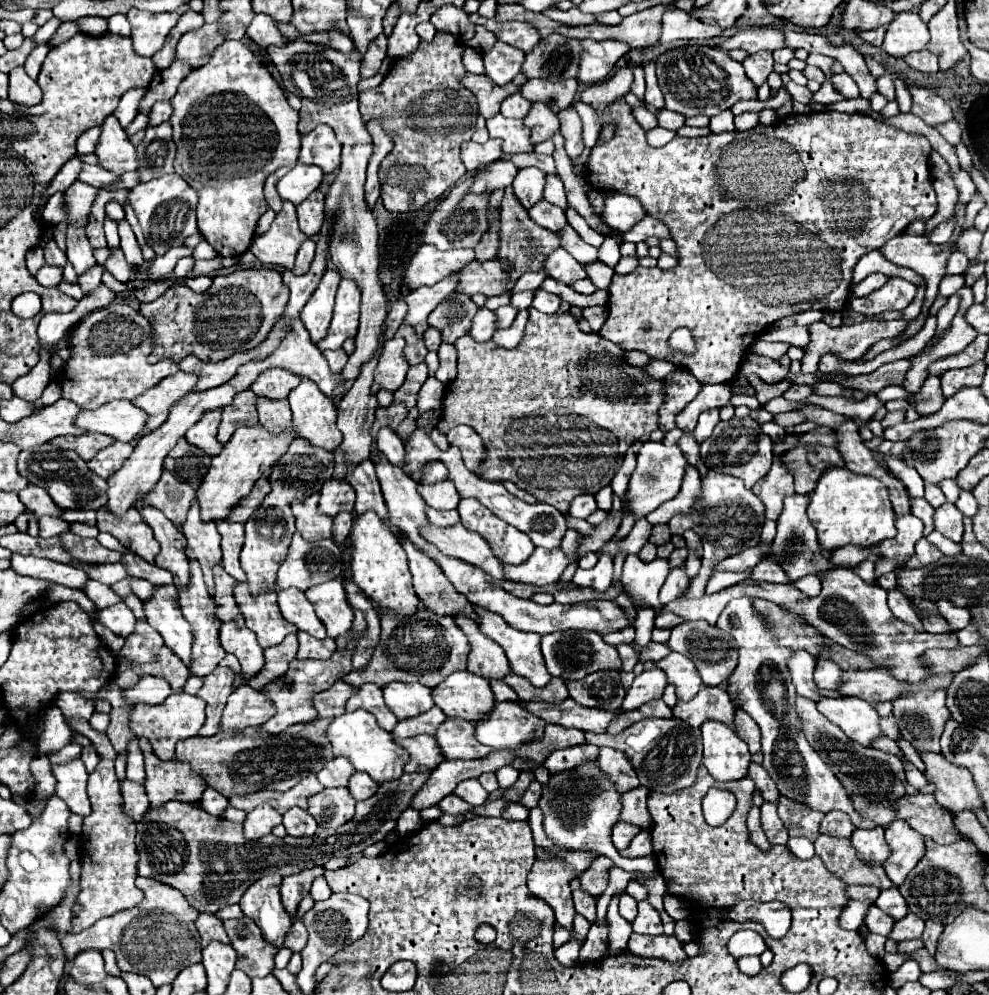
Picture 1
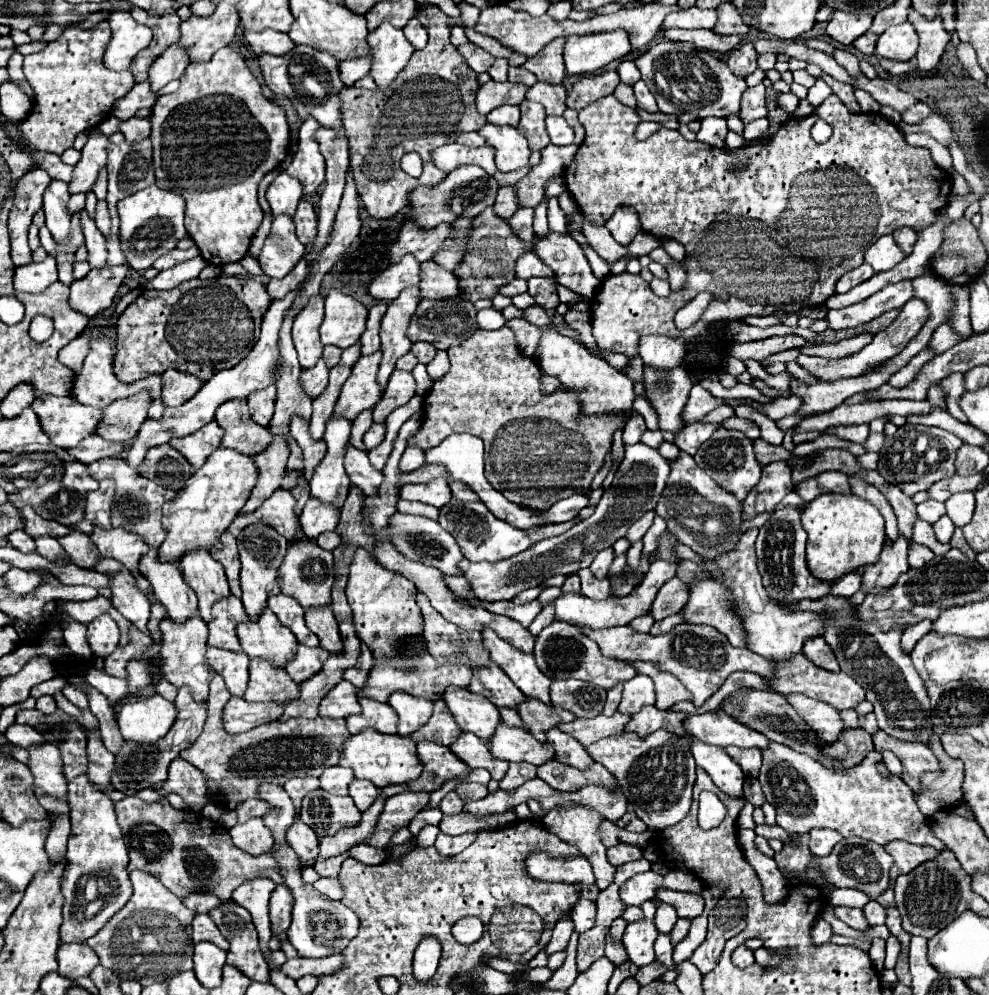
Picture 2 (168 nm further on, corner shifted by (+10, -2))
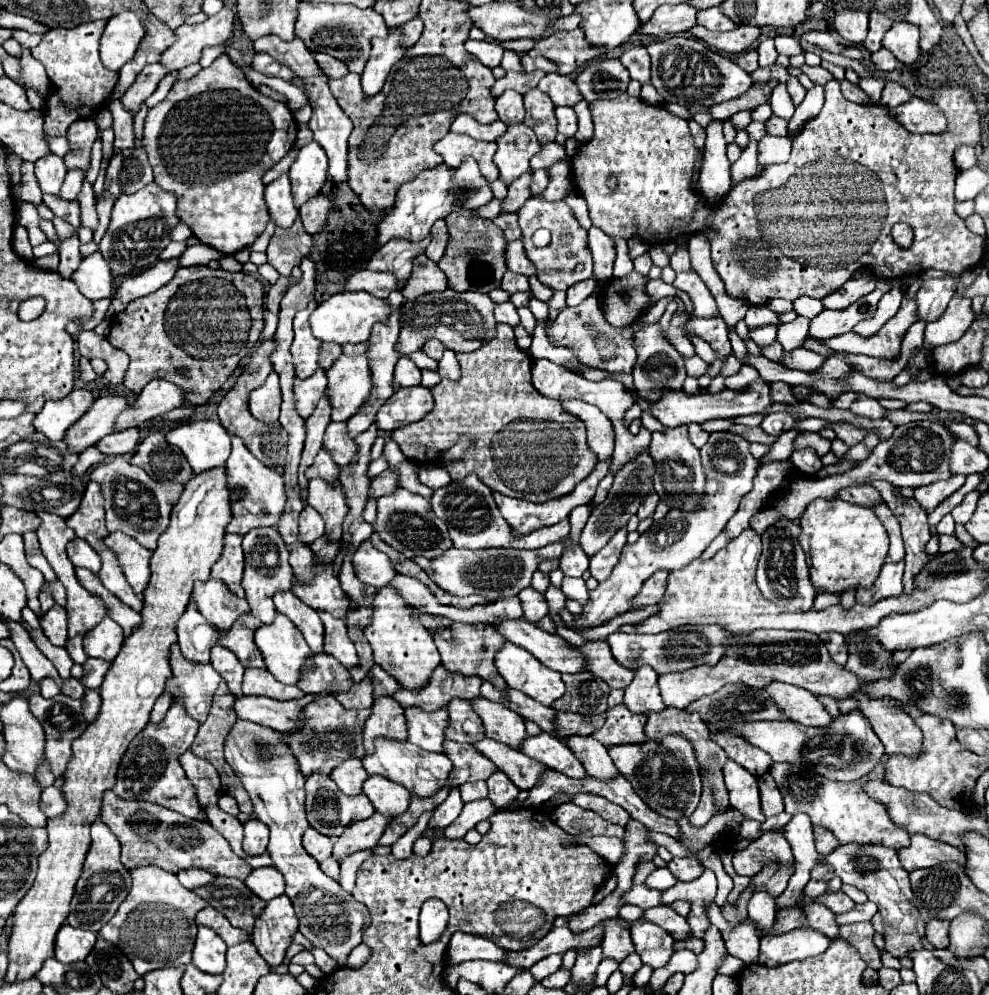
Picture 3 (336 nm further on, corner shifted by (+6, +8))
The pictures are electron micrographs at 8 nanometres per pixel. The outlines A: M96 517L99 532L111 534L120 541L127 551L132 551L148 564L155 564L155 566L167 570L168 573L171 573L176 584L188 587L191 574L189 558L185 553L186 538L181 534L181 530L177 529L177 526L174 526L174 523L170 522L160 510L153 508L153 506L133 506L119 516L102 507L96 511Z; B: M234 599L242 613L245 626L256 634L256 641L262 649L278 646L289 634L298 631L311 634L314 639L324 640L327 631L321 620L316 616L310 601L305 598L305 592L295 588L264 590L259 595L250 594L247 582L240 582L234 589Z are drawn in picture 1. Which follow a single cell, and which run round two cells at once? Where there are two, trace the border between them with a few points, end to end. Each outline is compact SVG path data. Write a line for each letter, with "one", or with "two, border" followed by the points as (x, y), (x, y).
A: two, border (138, 506), (138, 513), (159, 545), (155, 563)
B: two, border (277, 591), (276, 600), (281, 615), (298, 630)

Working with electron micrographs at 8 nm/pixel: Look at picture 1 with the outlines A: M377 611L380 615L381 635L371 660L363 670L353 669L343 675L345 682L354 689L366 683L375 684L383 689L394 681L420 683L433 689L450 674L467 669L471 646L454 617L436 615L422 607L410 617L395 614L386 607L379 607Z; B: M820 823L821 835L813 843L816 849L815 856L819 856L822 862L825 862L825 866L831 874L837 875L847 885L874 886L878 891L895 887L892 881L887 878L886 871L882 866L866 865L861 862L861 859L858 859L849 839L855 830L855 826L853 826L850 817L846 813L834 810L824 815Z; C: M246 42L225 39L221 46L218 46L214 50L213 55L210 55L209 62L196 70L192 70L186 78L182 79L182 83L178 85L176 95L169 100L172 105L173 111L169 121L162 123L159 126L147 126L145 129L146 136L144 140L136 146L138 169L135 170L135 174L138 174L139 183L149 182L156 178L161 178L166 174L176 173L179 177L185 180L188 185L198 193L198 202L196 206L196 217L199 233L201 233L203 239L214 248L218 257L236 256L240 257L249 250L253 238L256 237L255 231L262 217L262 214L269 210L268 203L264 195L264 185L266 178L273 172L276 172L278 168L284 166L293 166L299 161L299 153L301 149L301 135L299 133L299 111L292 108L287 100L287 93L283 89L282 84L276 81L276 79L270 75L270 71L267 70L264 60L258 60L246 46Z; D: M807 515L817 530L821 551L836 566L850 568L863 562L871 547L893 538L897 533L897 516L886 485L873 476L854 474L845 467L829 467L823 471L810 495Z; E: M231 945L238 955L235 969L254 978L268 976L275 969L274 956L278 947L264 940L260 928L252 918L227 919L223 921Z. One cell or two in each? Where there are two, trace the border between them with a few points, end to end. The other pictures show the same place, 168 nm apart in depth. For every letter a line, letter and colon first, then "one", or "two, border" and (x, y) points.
A: one
B: two, border (821, 834), (826, 833), (848, 839)
C: two, border (169, 120), (171, 137), (175, 146), (172, 163), (174, 172)
D: two, border (869, 548), (849, 544), (826, 554)
E: one

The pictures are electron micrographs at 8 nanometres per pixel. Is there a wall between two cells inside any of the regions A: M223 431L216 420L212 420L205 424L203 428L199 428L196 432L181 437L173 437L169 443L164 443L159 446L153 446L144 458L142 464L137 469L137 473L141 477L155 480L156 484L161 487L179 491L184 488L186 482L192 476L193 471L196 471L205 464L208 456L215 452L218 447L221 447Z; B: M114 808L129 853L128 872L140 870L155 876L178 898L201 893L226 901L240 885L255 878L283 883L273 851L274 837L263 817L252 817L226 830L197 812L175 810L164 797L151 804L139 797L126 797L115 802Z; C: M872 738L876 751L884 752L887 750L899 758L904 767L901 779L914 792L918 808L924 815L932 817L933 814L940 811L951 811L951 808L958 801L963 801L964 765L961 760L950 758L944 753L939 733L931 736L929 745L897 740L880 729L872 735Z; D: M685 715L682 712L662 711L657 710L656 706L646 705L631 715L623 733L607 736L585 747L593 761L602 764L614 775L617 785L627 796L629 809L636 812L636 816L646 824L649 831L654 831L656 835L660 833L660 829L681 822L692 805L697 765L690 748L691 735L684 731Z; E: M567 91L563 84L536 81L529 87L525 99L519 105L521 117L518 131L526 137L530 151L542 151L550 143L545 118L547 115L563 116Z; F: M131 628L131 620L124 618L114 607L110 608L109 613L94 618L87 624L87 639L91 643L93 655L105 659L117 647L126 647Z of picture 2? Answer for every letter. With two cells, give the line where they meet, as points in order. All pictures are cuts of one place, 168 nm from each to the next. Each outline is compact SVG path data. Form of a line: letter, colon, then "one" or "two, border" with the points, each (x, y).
A: two, border (168, 443), (177, 449), (193, 470)
B: two, border (229, 830), (232, 842), (253, 855), (272, 849)
C: two, border (929, 744), (940, 769), (926, 772), (921, 777), (922, 790), (915, 795)
D: two, border (624, 731), (633, 731), (640, 736), (661, 728), (679, 734), (686, 733)
E: two, border (525, 99), (537, 101), (547, 114)
F: two, border (109, 612), (119, 630), (119, 646)

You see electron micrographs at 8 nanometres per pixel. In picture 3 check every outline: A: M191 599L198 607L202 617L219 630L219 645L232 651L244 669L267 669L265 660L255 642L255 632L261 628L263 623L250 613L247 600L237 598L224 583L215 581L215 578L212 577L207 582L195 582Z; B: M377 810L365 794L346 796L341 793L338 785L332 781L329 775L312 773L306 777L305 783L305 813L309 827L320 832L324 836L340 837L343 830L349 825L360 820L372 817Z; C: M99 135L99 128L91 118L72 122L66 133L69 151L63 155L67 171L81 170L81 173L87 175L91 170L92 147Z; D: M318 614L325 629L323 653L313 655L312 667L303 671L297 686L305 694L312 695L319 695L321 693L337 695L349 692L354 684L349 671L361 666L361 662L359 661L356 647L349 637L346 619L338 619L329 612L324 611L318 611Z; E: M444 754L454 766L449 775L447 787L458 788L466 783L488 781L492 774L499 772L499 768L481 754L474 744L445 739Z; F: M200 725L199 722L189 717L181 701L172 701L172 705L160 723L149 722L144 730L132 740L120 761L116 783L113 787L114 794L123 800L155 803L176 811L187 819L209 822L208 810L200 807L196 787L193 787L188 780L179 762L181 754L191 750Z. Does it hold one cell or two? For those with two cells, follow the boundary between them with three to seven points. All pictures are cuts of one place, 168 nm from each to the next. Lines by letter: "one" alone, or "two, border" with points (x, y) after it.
A: two, border (249, 613), (244, 613), (226, 632), (219, 633)
B: one
C: one
D: two, border (322, 653), (331, 655), (348, 671)
E: one
F: one

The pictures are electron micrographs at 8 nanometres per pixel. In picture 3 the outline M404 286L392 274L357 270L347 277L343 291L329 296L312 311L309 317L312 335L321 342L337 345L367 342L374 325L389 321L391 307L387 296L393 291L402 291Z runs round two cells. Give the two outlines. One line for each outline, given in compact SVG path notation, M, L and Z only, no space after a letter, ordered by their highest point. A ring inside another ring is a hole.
M360 269L349 275L344 282L345 292L368 292L377 298L387 299L393 291L402 291L405 283L399 283L389 273L378 273L368 269Z
M368 292L334 293L318 304L309 317L312 335L324 343L343 345L346 343L367 342L372 327L377 323L388 323L391 307L388 299L377 298Z

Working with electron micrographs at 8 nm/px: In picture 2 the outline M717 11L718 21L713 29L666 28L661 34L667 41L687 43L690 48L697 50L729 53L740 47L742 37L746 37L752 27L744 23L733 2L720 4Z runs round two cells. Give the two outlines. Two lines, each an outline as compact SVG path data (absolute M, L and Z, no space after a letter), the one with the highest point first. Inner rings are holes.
M733 2L720 4L717 8L718 21L713 28L713 32L722 35L741 35L746 37L752 30L749 24L745 24L740 11L737 11L736 5Z
M666 28L661 34L667 41L687 43L690 48L697 50L711 50L720 54L729 53L740 47L741 35L722 35L713 32L713 29L680 29Z

